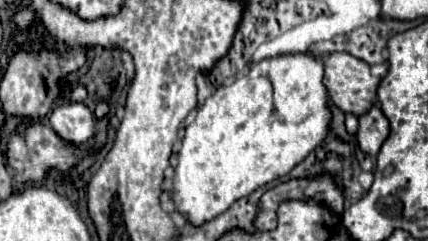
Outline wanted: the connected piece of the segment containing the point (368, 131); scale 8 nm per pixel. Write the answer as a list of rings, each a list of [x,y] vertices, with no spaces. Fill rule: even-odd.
[[[373,105],[363,117],[359,117],[359,131],[357,141],[363,153],[375,157],[383,145],[383,141],[389,135],[389,121],[379,109],[379,105]]]

